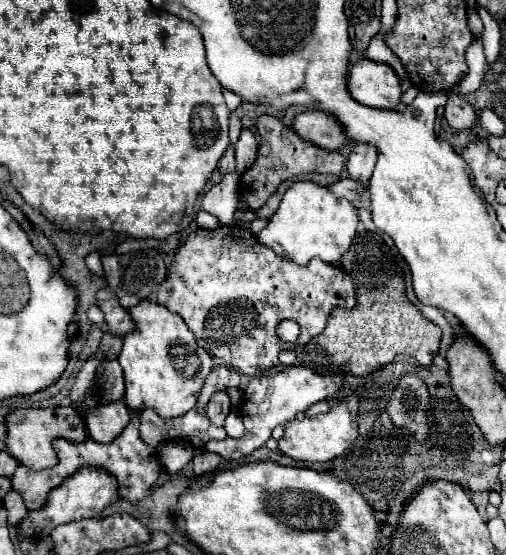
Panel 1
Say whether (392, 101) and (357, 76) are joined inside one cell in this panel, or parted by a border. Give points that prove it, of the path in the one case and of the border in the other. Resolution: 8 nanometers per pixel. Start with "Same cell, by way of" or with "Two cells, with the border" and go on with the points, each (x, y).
Same cell, by way of (392, 102), (386, 104)

